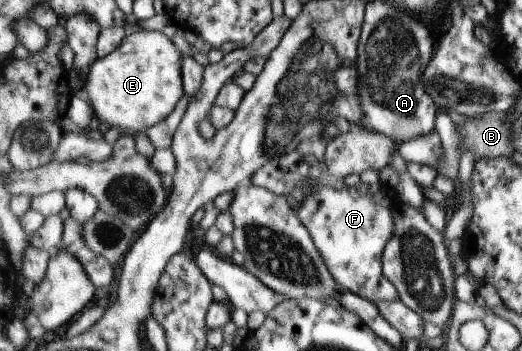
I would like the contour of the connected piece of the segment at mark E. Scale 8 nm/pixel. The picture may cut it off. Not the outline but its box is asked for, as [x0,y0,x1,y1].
[83,28,184,135]

